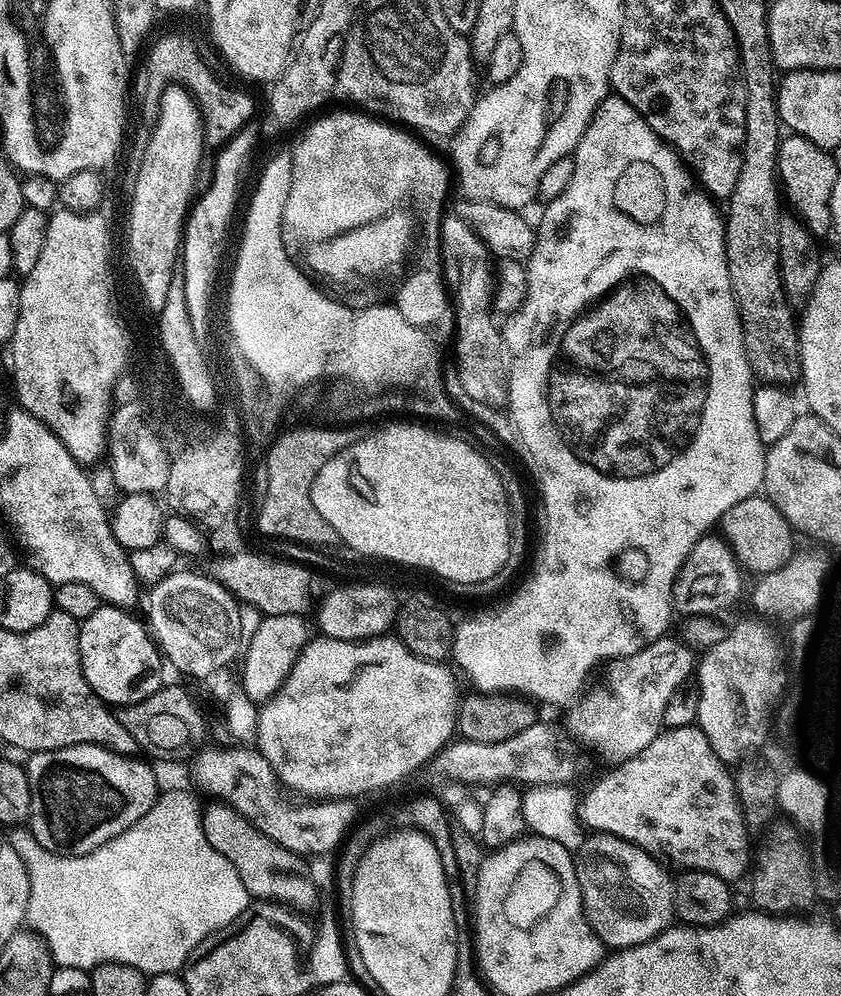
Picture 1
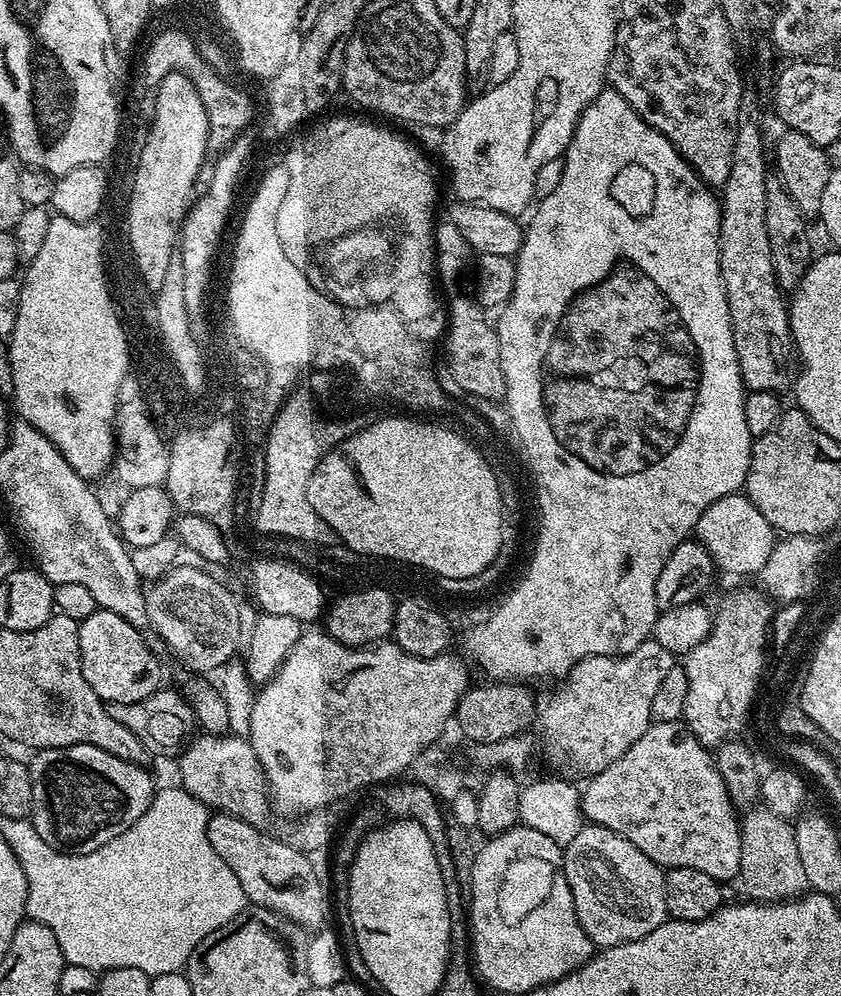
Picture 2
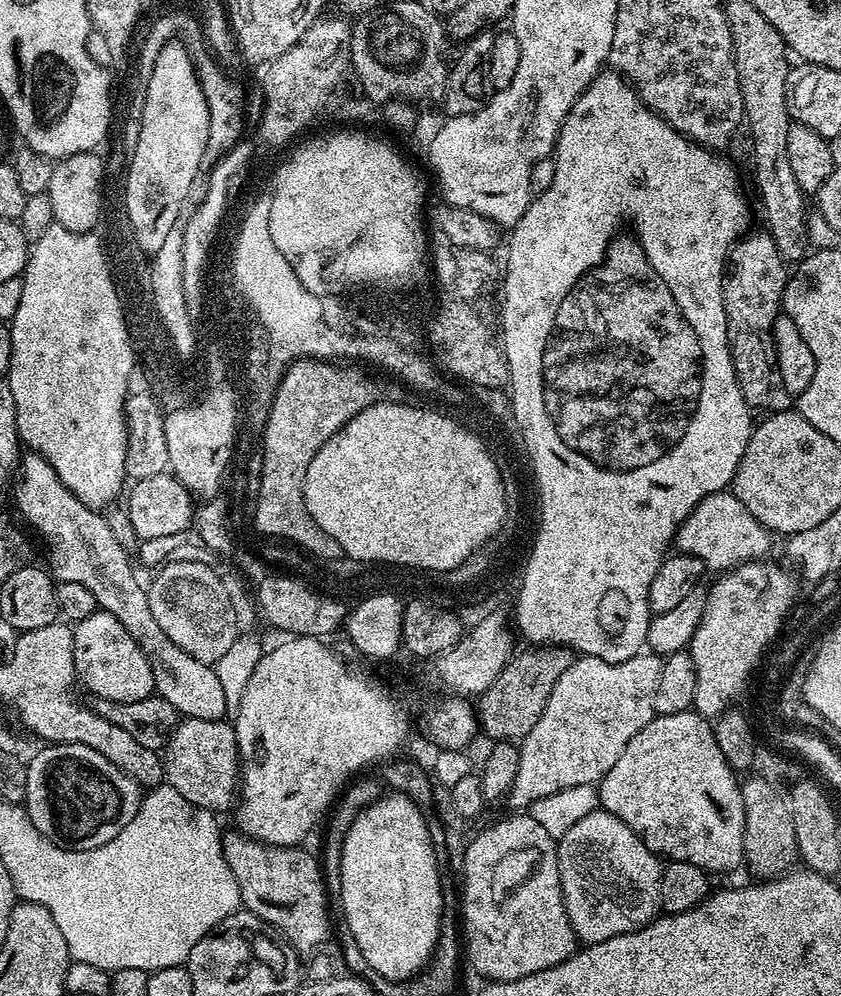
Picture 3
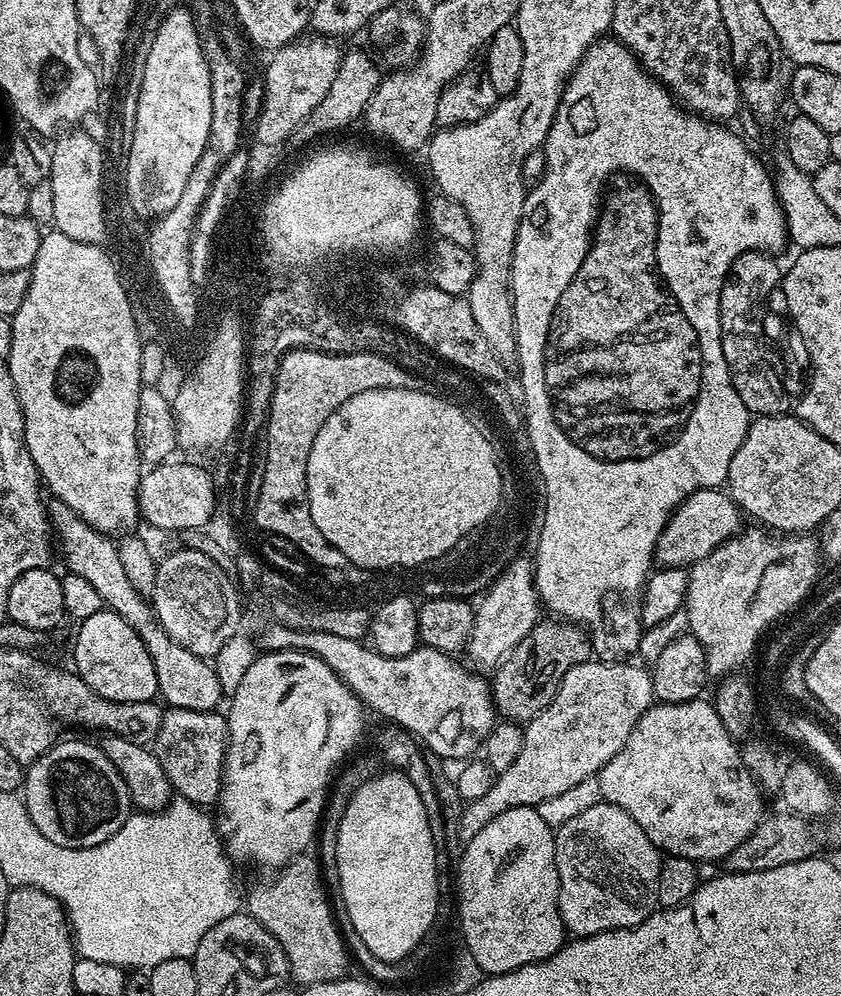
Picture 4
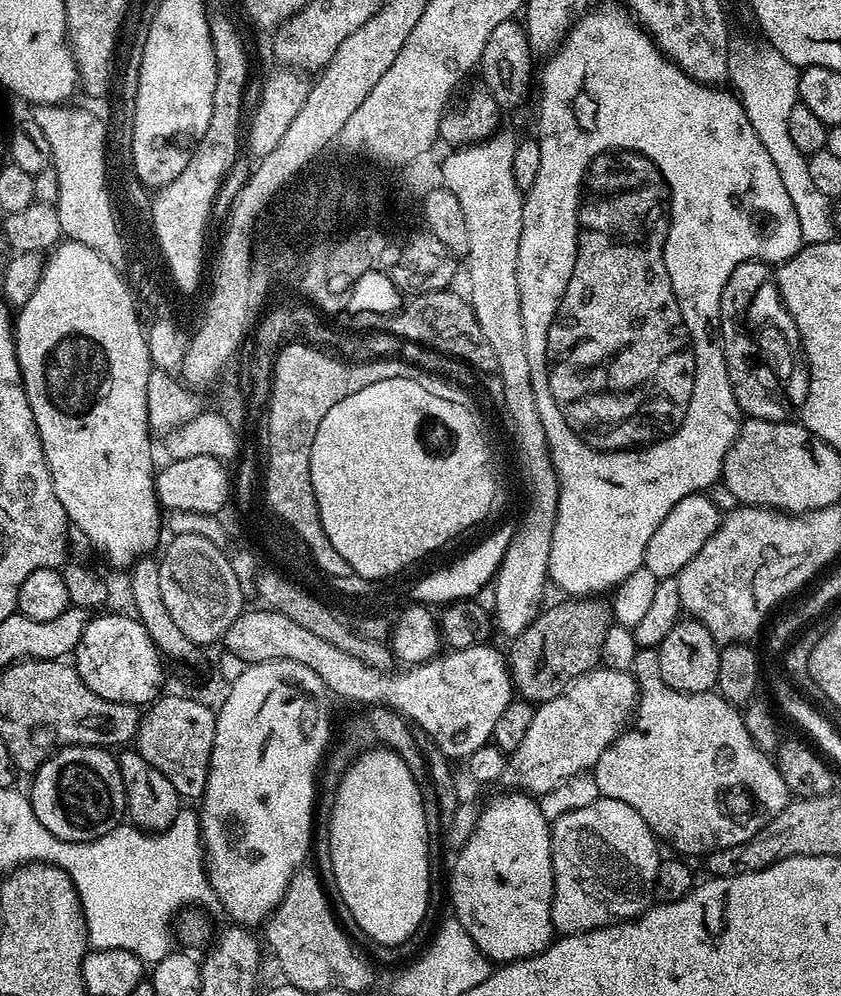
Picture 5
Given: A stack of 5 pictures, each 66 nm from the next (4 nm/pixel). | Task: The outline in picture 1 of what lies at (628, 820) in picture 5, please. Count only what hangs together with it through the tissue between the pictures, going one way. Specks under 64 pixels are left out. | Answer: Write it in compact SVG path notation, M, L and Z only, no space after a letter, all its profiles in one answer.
M592 834L574 856L584 913L598 938L612 950L633 948L669 928L674 920L673 877L661 861L616 836Z

